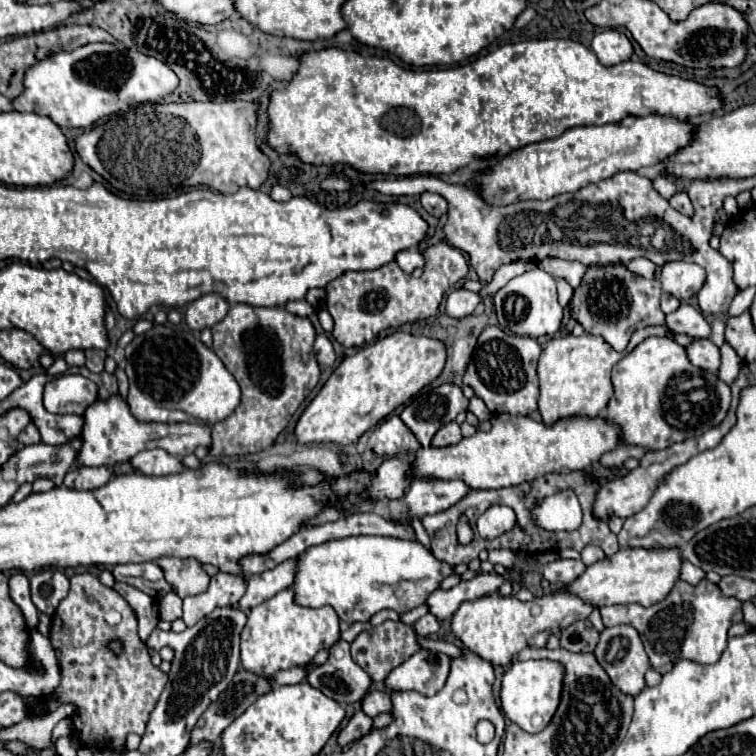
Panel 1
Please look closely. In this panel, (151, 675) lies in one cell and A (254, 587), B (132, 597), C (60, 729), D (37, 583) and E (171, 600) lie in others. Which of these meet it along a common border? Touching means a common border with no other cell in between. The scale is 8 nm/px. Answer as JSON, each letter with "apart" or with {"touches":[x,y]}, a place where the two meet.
{"A":"apart","B":{"touches":[133,613]},"C":{"touches":[72,725]},"D":{"touches":[65,596]},"E":"apart"}

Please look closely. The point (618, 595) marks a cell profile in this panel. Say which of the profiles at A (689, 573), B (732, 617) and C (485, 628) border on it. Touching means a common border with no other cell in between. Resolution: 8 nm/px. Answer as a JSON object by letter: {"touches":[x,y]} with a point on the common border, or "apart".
{"A":{"touches":[679,569]},"B":{"touches":[642,604]},"C":{"touches":[579,598]}}

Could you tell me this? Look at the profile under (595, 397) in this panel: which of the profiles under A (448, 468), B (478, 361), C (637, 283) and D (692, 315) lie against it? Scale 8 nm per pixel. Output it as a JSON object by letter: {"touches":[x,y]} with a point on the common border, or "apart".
{"A":{"touches":[568,416]},"B":{"touches":[539,389]},"C":{"touches":[628,341]},"D":{"touches":[670,329]}}

